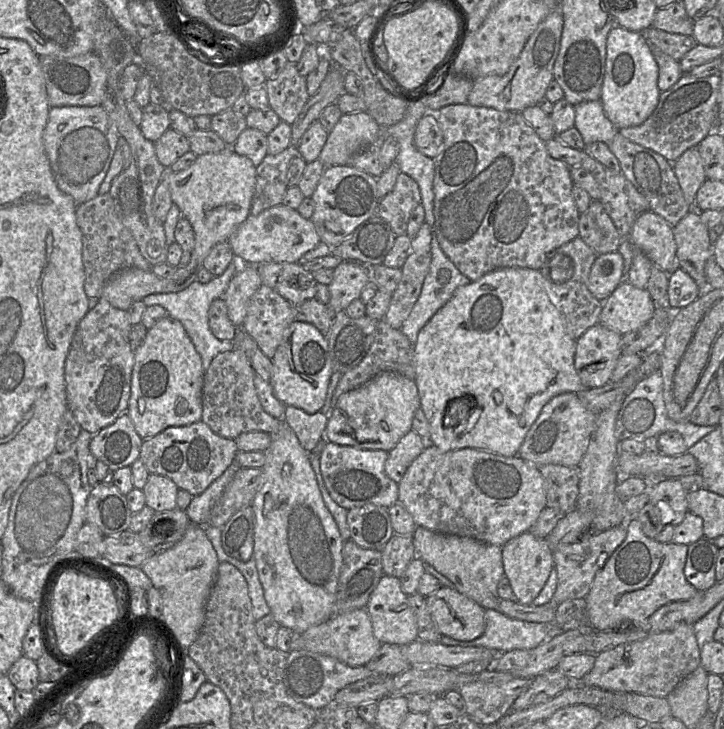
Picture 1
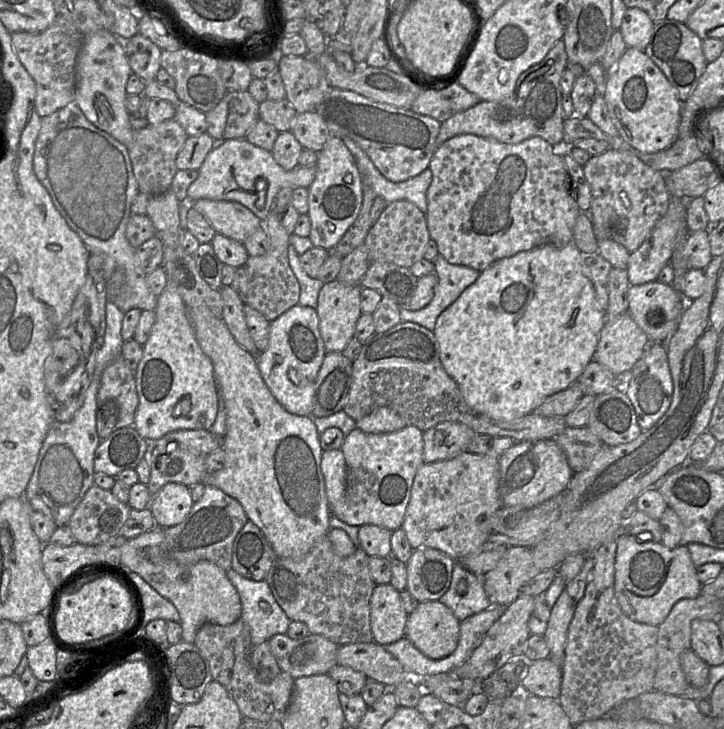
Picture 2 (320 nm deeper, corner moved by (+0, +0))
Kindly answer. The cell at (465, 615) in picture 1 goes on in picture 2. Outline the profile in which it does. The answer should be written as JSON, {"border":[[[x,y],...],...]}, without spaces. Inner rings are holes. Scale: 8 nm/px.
{"border":[[[439,600],[419,602],[407,617],[404,637],[425,656],[442,659],[458,645],[460,622]]]}

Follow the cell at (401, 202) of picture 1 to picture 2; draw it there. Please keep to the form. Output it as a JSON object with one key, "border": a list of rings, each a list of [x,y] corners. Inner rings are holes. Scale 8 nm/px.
{"border":[[[398,200],[386,205],[377,221],[370,227],[364,244],[369,255],[369,265],[371,261],[390,262],[409,269],[424,258],[429,240],[425,213],[410,201]]]}

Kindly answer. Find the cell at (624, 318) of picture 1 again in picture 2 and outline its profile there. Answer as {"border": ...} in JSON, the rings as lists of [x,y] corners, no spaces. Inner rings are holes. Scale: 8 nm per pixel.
{"border":[[[628,312],[606,317],[594,360],[619,376],[633,369],[649,344],[648,336]]]}

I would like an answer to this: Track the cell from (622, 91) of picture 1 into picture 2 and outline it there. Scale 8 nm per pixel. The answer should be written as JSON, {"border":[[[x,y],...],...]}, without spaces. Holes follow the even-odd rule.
{"border":[[[628,47],[606,79],[604,99],[621,138],[644,153],[665,150],[678,139],[681,101],[677,90],[642,50]]]}

